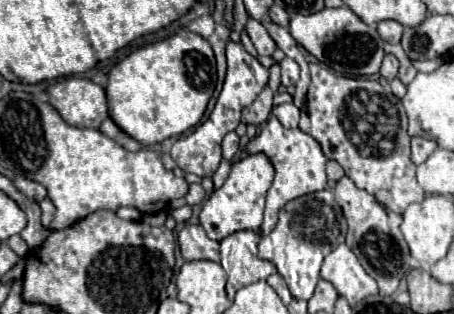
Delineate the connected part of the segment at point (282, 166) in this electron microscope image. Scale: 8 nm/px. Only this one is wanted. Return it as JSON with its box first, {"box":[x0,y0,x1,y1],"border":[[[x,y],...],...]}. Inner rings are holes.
{"box":[248,117,328,233],"border":[[[270,117],[266,121],[266,125],[260,127],[258,135],[254,139],[250,139],[248,143],[248,153],[266,153],[276,169],[276,177],[272,187],[268,189],[266,195],[266,211],[264,211],[264,223],[262,223],[262,233],[270,233],[278,221],[278,211],[292,199],[326,189],[326,163],[328,159],[324,157],[320,143],[300,131],[300,129],[286,129],[280,125],[280,121],[276,117]]]}

